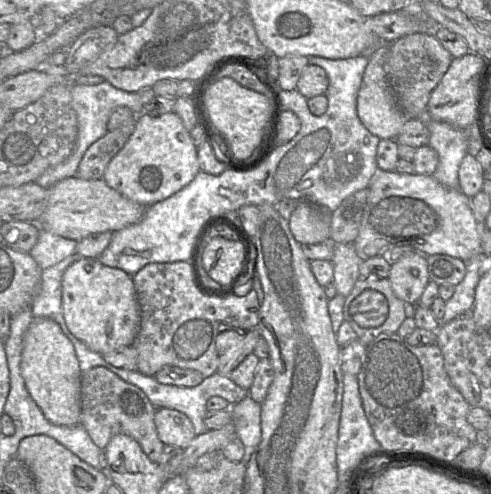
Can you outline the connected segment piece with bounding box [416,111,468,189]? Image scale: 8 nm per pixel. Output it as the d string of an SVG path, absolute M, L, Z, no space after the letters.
M423 112L419 119L429 130L428 145L439 156L439 163L433 176L443 186L460 189L458 172L463 157L467 152L467 130L453 127L446 122L433 120L428 112Z

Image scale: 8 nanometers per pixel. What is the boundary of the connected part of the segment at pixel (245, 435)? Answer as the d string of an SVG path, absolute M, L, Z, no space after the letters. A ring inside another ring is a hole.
M248 395L230 409L236 435L244 445L244 456L240 462L247 466L262 439L261 404Z

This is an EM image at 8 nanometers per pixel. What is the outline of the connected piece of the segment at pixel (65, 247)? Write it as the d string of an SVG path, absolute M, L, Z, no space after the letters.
M39 229L37 242L30 255L41 269L51 267L66 257L76 253L77 241Z

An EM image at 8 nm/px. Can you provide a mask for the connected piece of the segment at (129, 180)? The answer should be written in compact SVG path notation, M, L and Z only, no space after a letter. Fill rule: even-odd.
M176 112L137 115L133 133L107 165L102 179L143 206L163 201L187 186L200 171L198 148Z

